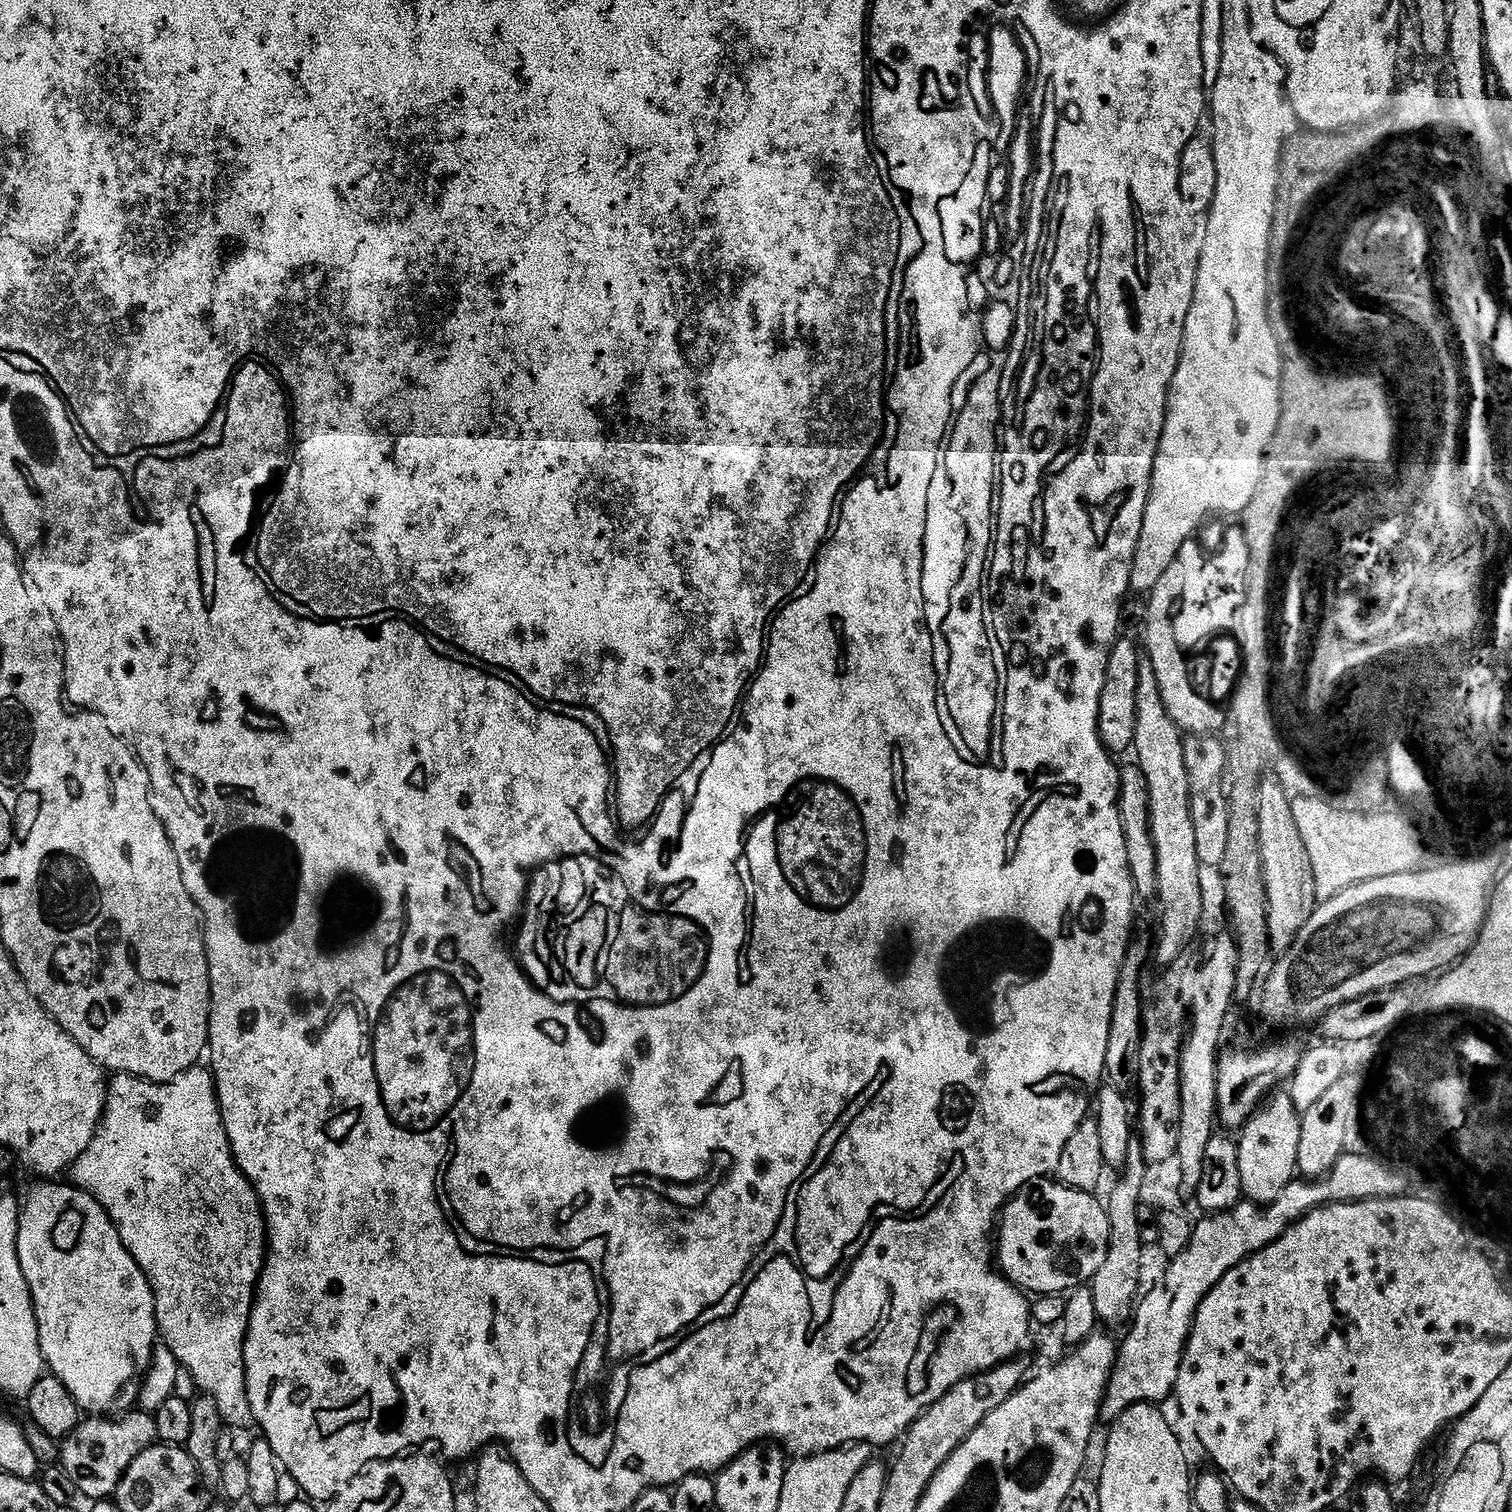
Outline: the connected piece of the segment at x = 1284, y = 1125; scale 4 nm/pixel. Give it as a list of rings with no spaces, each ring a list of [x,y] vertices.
[[[1287,1091],[1279,1092],[1253,1112],[1239,1133],[1236,1145],[1236,1171],[1240,1173],[1243,1195],[1251,1203],[1261,1206],[1274,1203],[1280,1197],[1280,1191],[1298,1176],[1296,1162],[1301,1113],[1293,1106]]]

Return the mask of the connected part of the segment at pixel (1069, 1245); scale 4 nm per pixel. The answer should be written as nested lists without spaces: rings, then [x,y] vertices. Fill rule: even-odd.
[[[1041,1178],[1039,1180],[1031,1180],[1029,1184],[1025,1184],[1002,1209],[1002,1215],[998,1220],[998,1268],[1001,1273],[1012,1284],[1019,1286],[1025,1293],[1033,1294],[1038,1292],[1041,1297],[1053,1294],[1068,1294],[1073,1290],[1087,1285],[1095,1276],[1096,1271],[1102,1266],[1102,1262],[1106,1262],[1106,1254],[1110,1246],[1110,1238],[1112,1231],[1110,1230],[1110,1222],[1108,1221],[1108,1209],[1103,1203],[1096,1201],[1097,1197],[1091,1192],[1080,1192],[1077,1188],[1070,1188],[1067,1184],[1057,1182],[1052,1178]]]

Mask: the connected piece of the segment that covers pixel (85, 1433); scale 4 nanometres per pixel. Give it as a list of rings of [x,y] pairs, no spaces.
[[[143,1410],[129,1411],[123,1418],[88,1418],[78,1425],[73,1435],[67,1437],[59,1445],[59,1463],[64,1471],[68,1472],[76,1481],[81,1497],[89,1496],[89,1501],[104,1502],[115,1493],[130,1462],[134,1462],[134,1458],[138,1454],[142,1454],[142,1450],[151,1448],[153,1444],[157,1443],[157,1440],[155,1415]]]

